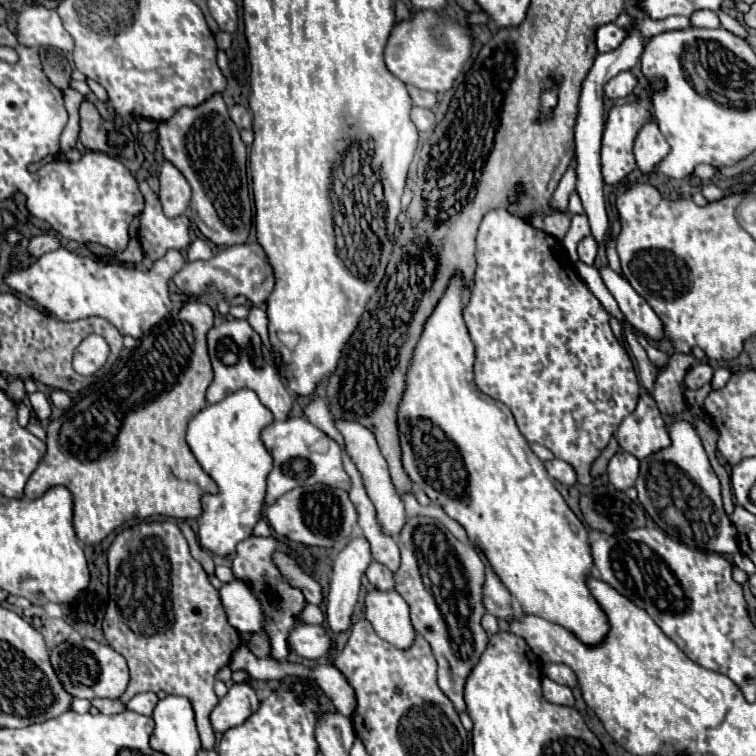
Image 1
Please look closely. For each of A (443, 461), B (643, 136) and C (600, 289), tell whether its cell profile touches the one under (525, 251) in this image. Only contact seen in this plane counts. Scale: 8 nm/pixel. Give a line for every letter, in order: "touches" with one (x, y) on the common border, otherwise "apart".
A: touches (475, 379)
B: apart
C: touches (590, 290)

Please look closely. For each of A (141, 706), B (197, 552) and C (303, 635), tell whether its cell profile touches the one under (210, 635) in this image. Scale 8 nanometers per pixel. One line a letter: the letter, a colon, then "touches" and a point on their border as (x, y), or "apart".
A: touches (138, 694)
B: touches (189, 549)
C: apart

